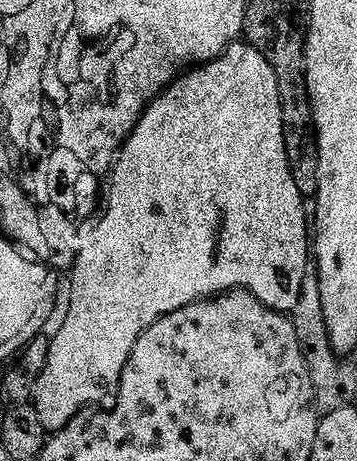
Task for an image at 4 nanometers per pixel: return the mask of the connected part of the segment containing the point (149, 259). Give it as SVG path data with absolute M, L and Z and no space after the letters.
M239 41L233 43L233 45L226 50L220 57L216 57L211 63L204 63L200 67L193 68L181 75L162 92L150 102L150 106L146 108L142 116L139 117L138 123L134 127L134 132L128 136L126 143L122 146L122 150L117 154L114 166L112 168L113 174L118 174L118 187L114 187L110 191L110 200L106 203L106 211L101 212L101 219L97 226L97 231L89 238L89 242L86 243L85 251L82 252L82 257L77 262L79 268L77 271L77 279L74 284L74 307L71 310L70 319L67 320L67 327L64 328L62 335L58 336L58 342L54 344L53 354L47 355L47 359L50 361L50 367L43 367L43 371L38 377L38 382L35 383L33 388L32 406L34 412L40 417L40 421L44 425L44 429L48 433L53 433L64 429L68 425L68 421L72 421L72 417L76 417L80 412L93 408L93 403L98 403L106 395L106 390L117 388L122 381L122 374L124 373L124 365L128 365L130 360L130 354L132 349L136 345L136 341L140 341L142 334L150 328L158 319L163 319L168 313L172 313L176 309L181 307L187 307L189 303L196 303L199 299L209 299L211 297L217 297L224 291L237 291L239 289L244 291L251 291L252 294L261 301L264 305L268 305L273 311L281 311L283 313L293 312L293 307L297 305L302 299L302 290L306 287L306 270L311 270L312 267L312 231L308 226L308 207L304 204L304 197L300 193L300 189L296 189L296 181L292 177L290 172L290 166L288 165L288 153L286 152L286 146L284 145L284 121L282 120L282 102L280 101L280 89L278 88L278 82L276 81L276 73L274 72L274 64L269 63L255 47L250 46L245 41Z

